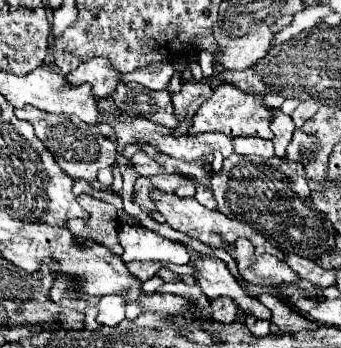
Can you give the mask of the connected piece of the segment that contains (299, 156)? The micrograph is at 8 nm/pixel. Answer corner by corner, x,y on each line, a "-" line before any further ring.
297,129
295,135
293,135
293,141
287,149
287,159
293,159
293,161
305,161
305,155
315,147
317,139
307,135
303,129

